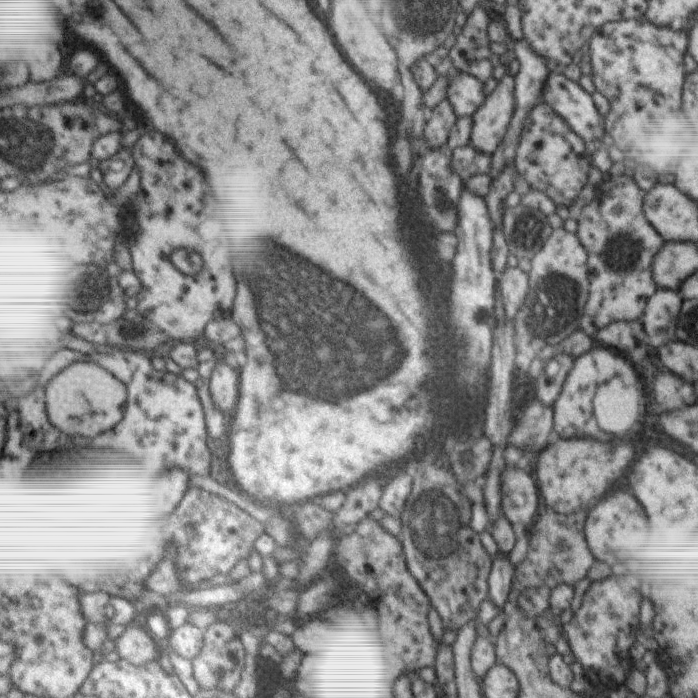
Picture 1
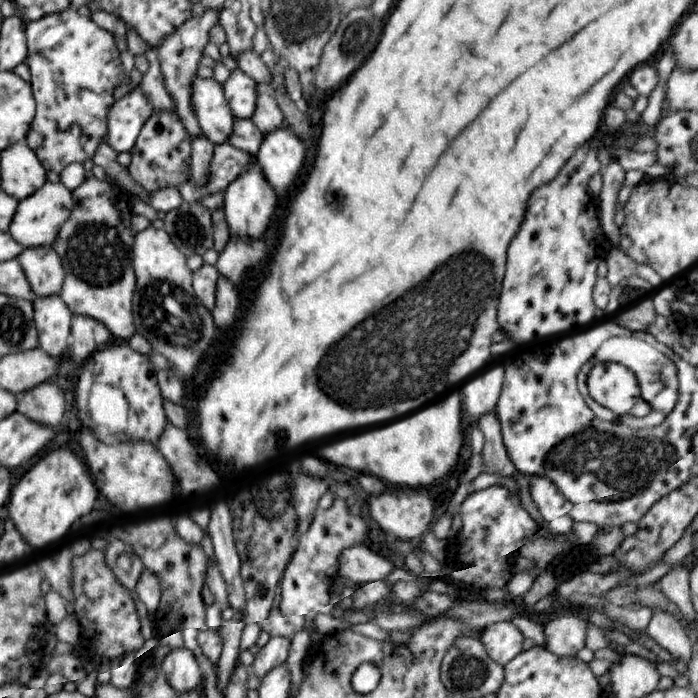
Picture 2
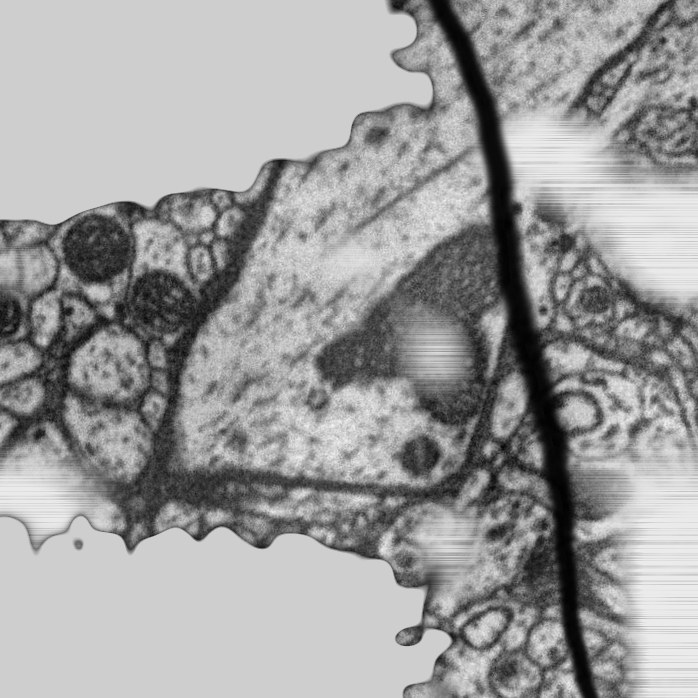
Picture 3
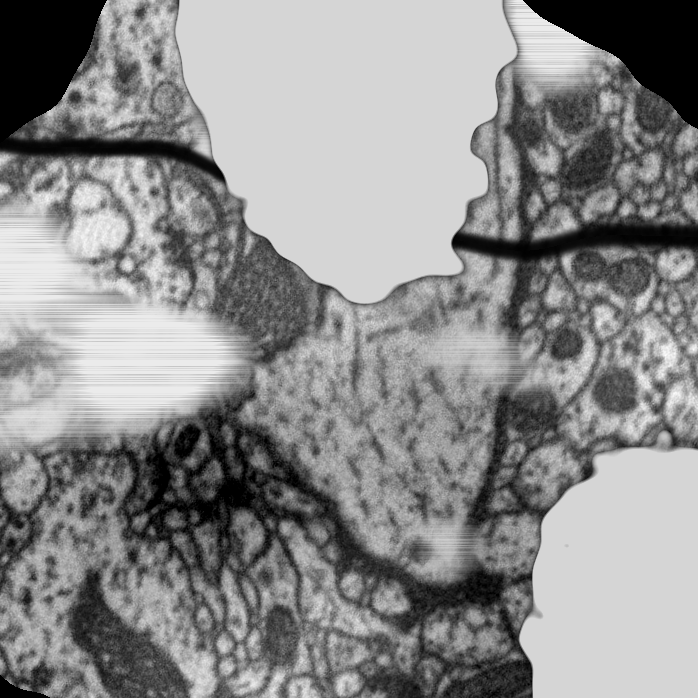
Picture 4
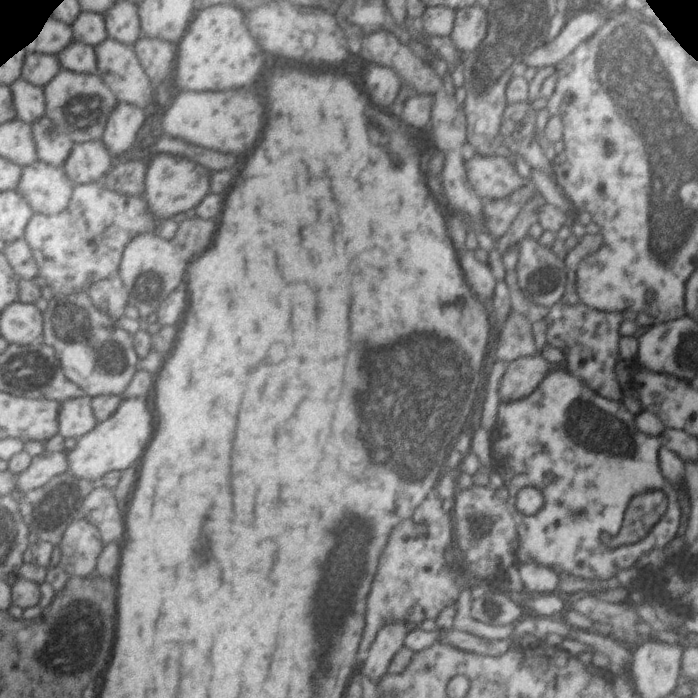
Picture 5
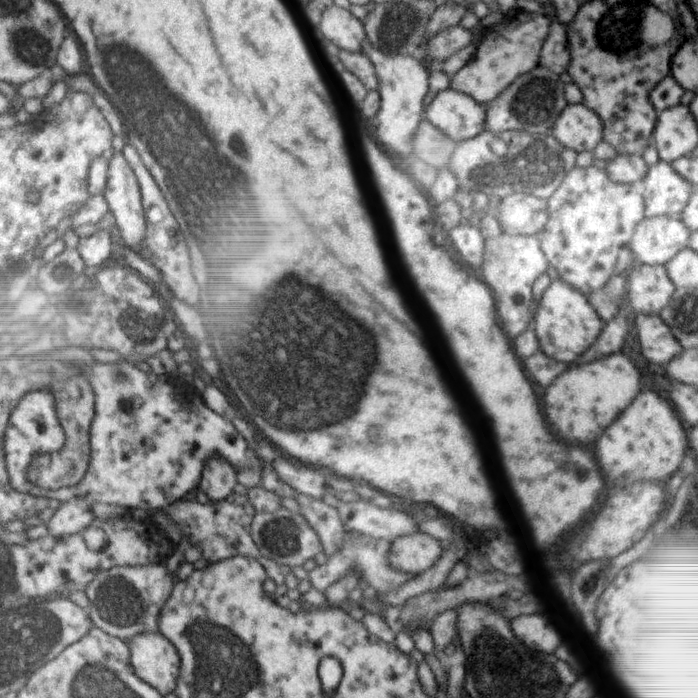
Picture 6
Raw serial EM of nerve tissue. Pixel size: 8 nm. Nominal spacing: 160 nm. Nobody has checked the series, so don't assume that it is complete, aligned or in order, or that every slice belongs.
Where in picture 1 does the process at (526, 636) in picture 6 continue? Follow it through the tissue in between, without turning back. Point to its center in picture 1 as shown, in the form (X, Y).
(500, 689)

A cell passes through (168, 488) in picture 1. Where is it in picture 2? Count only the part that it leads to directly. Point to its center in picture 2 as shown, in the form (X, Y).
(552, 508)

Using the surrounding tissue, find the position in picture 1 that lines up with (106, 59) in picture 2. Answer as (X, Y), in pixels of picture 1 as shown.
(605, 60)

